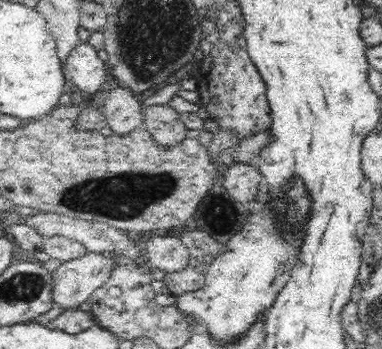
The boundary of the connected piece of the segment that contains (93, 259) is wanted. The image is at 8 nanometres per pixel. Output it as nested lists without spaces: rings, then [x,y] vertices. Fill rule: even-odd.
[[[87,251],[81,258],[62,263],[53,273],[53,297],[66,309],[74,309],[90,298],[124,262],[117,252]]]

